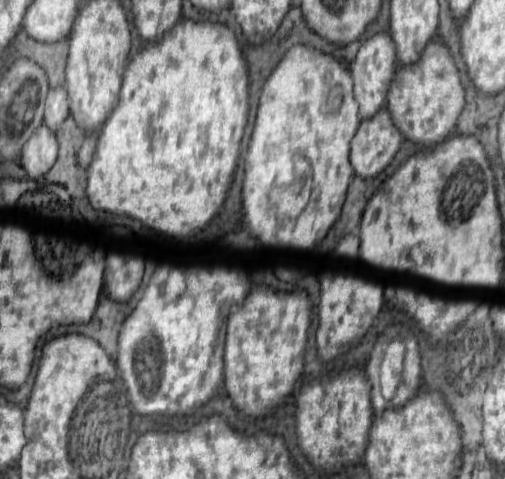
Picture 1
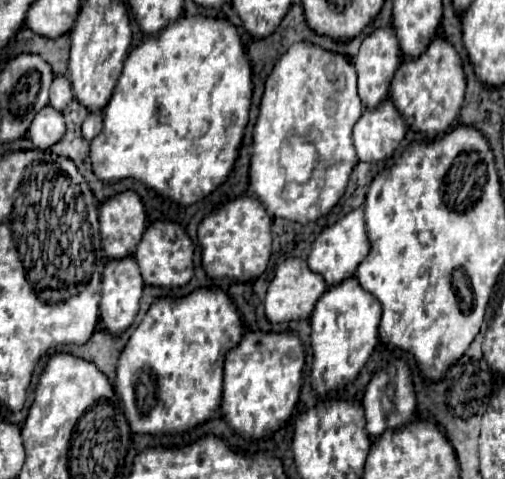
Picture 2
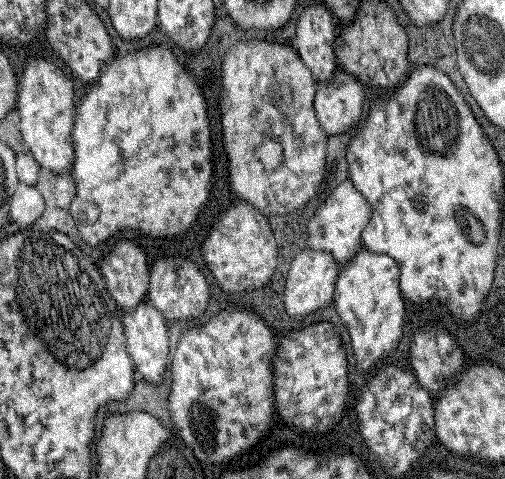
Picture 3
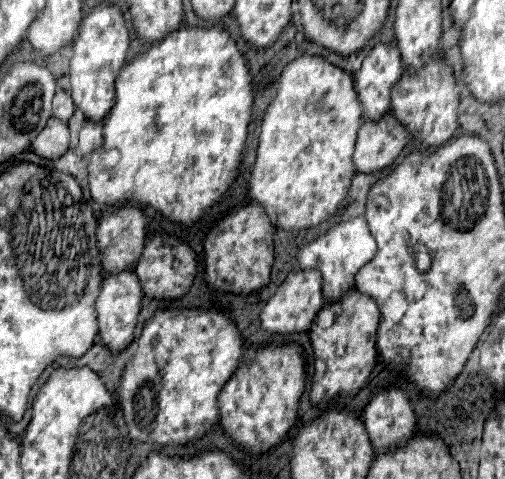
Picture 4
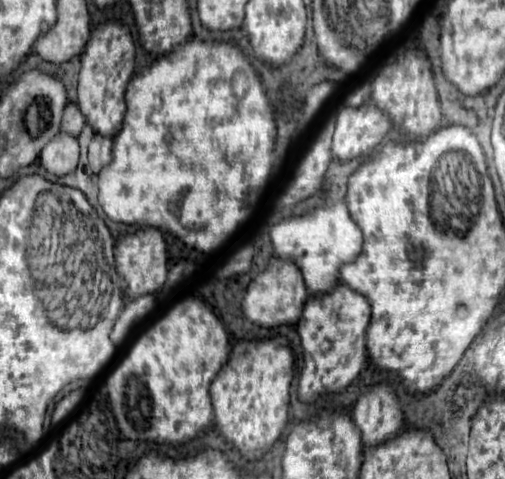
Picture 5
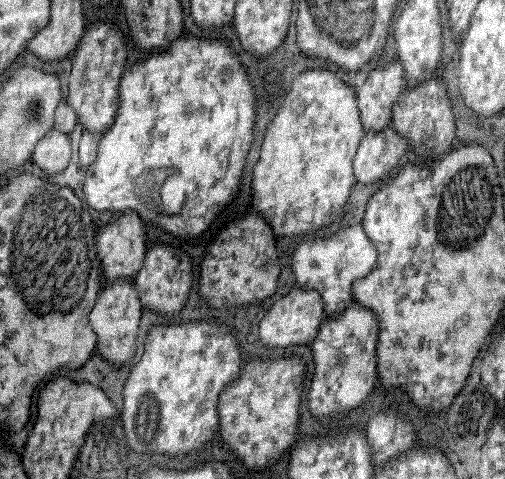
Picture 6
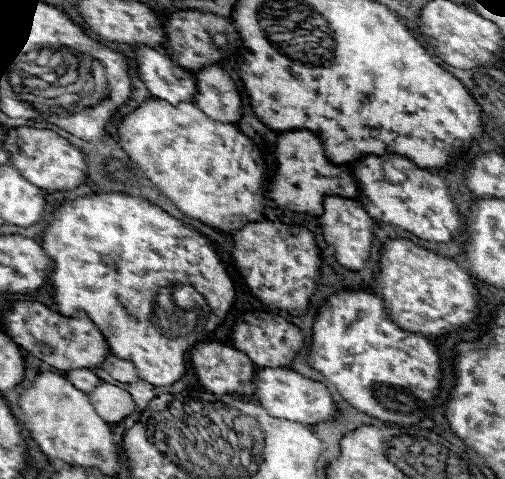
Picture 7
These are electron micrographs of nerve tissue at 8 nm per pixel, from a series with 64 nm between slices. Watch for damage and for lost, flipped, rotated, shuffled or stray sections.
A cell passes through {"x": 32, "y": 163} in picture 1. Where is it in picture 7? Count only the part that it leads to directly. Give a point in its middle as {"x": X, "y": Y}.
{"x": 114, "y": 403}

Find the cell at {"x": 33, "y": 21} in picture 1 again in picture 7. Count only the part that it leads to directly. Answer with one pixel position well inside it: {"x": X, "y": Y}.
{"x": 0, "y": 354}

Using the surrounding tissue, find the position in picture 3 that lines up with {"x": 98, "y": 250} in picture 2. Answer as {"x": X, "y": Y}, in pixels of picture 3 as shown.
{"x": 110, "y": 299}

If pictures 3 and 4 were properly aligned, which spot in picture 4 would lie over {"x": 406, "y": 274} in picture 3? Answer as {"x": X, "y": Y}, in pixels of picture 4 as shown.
{"x": 387, "y": 322}

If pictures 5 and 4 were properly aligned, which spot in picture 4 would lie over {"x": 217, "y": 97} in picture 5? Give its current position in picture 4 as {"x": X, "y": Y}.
{"x": 204, "y": 85}

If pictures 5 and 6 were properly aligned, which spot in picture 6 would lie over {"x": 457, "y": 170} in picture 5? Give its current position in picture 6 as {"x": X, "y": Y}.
{"x": 469, "y": 181}

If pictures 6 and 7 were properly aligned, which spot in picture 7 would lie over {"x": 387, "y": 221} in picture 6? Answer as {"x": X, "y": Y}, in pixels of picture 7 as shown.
{"x": 278, "y": 106}

